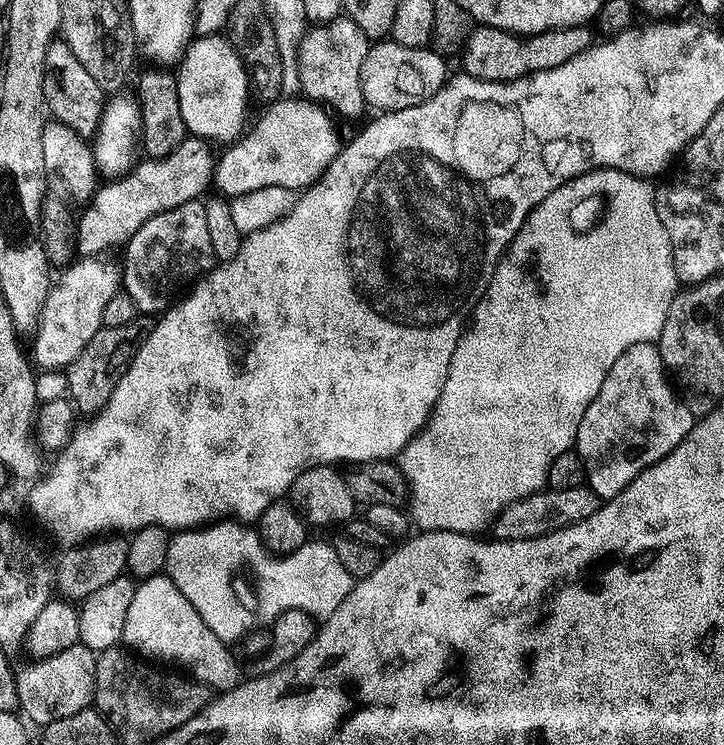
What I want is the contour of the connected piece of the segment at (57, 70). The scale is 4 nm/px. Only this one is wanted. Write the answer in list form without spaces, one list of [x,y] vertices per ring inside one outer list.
[[[63,38],[52,41],[46,54],[46,71],[44,73],[44,103],[53,121],[70,126],[80,136],[92,138],[100,126],[104,113],[106,94],[94,82],[94,78],[70,50]]]

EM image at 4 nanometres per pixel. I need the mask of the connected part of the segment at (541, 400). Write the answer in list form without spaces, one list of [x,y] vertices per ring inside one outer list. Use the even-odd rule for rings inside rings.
[[[593,168],[586,174],[567,180],[562,186],[558,186],[558,190],[546,194],[546,198],[542,198],[542,202],[538,202],[536,209],[528,215],[527,222],[520,227],[518,234],[504,251],[504,257],[498,262],[490,278],[490,286],[472,312],[458,346],[454,346],[454,358],[450,358],[446,386],[442,386],[442,394],[426,429],[400,451],[398,465],[410,483],[410,516],[415,527],[417,524],[417,529],[425,532],[476,534],[479,533],[479,528],[487,529],[500,509],[510,502],[541,491],[548,483],[550,462],[554,462],[558,454],[569,451],[575,445],[578,422],[582,422],[586,406],[590,406],[598,390],[602,390],[602,382],[622,350],[630,350],[630,346],[635,344],[659,341],[662,326],[666,322],[666,310],[670,310],[670,302],[678,291],[678,281],[670,234],[666,234],[666,226],[662,226],[662,218],[658,218],[656,188],[648,184],[651,183],[645,177],[632,176],[629,172],[613,168]]]

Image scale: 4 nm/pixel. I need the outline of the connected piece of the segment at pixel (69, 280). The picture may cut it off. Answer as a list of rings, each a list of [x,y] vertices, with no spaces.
[[[84,258],[79,262],[74,262],[59,273],[60,281],[53,283],[48,290],[48,297],[40,311],[40,320],[36,324],[34,339],[32,344],[32,352],[30,348],[30,356],[34,361],[35,367],[40,370],[64,370],[69,364],[74,362],[74,358],[78,358],[78,354],[82,354],[82,350],[86,350],[86,342],[90,342],[90,338],[94,338],[94,334],[102,326],[102,313],[106,311],[106,305],[110,303],[110,298],[114,298],[114,294],[121,287],[122,276],[112,264],[99,264],[101,261],[96,258]]]

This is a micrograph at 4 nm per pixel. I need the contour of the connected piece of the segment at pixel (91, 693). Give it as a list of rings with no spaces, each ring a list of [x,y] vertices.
[[[78,643],[53,656],[36,658],[25,668],[17,667],[19,711],[29,721],[32,719],[37,726],[43,726],[58,722],[58,718],[70,718],[70,714],[78,714],[78,710],[89,707],[96,694],[96,658],[97,653]]]

